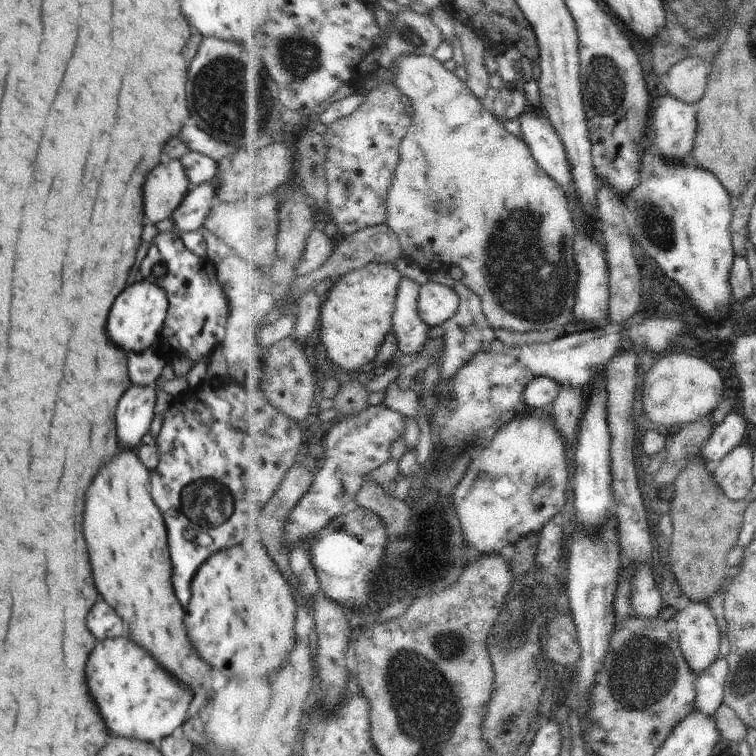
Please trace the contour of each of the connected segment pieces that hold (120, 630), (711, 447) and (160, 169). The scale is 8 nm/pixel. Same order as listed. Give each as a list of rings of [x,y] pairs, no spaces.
[[[98,600],[88,616],[86,616],[86,622],[88,622],[88,630],[98,638],[98,640],[104,640],[104,638],[118,638],[122,634],[126,634],[124,630],[124,622],[122,618],[102,600]]]
[[[732,411],[714,429],[700,454],[709,467],[715,466],[723,458],[726,458],[734,448],[744,442],[746,423],[747,420],[742,415]]]
[[[180,160],[160,162],[146,178],[144,212],[152,222],[171,218],[189,192],[189,178]]]

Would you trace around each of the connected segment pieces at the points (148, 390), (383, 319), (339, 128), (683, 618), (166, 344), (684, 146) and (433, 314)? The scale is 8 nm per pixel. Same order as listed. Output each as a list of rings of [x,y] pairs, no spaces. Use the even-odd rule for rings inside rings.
[[[134,386],[124,392],[116,408],[116,430],[122,446],[137,450],[154,420],[155,386]]]
[[[368,264],[341,278],[327,294],[321,318],[321,341],[328,356],[346,372],[355,373],[374,363],[394,330],[399,293],[406,286],[395,264]]]
[[[392,81],[380,84],[366,98],[360,110],[344,120],[328,127],[324,134],[328,142],[329,157],[327,164],[327,178],[330,184],[330,209],[333,222],[339,228],[339,238],[356,234],[359,230],[366,230],[374,224],[384,224],[389,217],[389,196],[396,182],[398,168],[401,165],[401,150],[406,136],[413,125],[413,117],[408,112],[408,106],[402,102],[404,93]]]
[[[685,598],[674,619],[678,622],[679,640],[690,668],[696,674],[713,665],[720,648],[720,630],[706,602],[689,602]]]
[[[162,231],[154,238],[140,266],[142,276],[154,286],[160,286],[168,297],[168,314],[164,321],[164,330],[159,334],[162,342],[156,344],[158,356],[165,360],[166,365],[175,357],[186,358],[192,367],[199,361],[206,363],[214,349],[225,339],[227,320],[236,315],[228,308],[223,287],[208,261],[190,252],[175,231]],[[158,264],[166,264],[166,274],[160,278],[156,278],[152,272]]]
[[[668,92],[659,100],[659,105],[653,111],[653,118],[650,127],[650,135],[654,142],[655,149],[661,153],[664,158],[672,160],[672,162],[684,162],[686,164],[691,161],[691,152],[694,141],[697,140],[697,109],[695,105],[682,102],[678,98],[674,98]]]
[[[432,281],[417,288],[420,291],[419,310],[424,322],[435,333],[441,332],[461,309],[461,295],[455,288]]]

